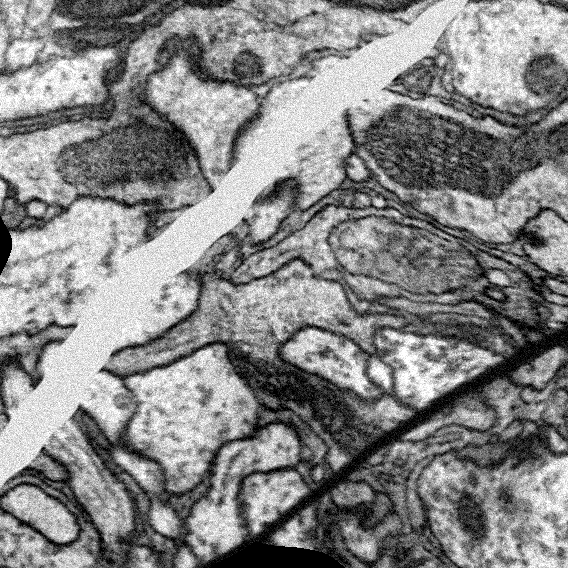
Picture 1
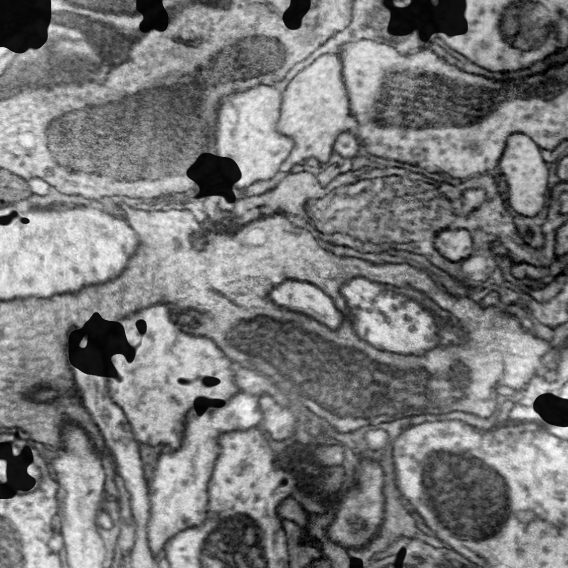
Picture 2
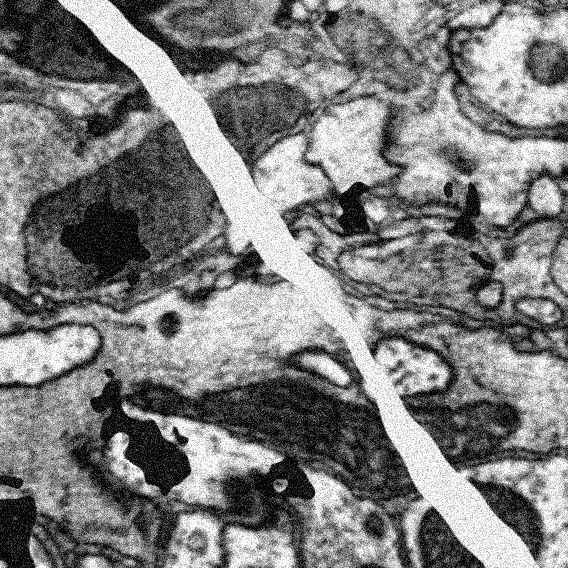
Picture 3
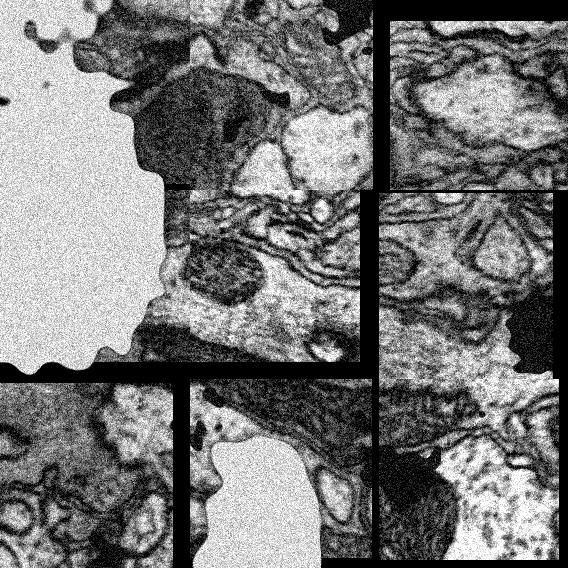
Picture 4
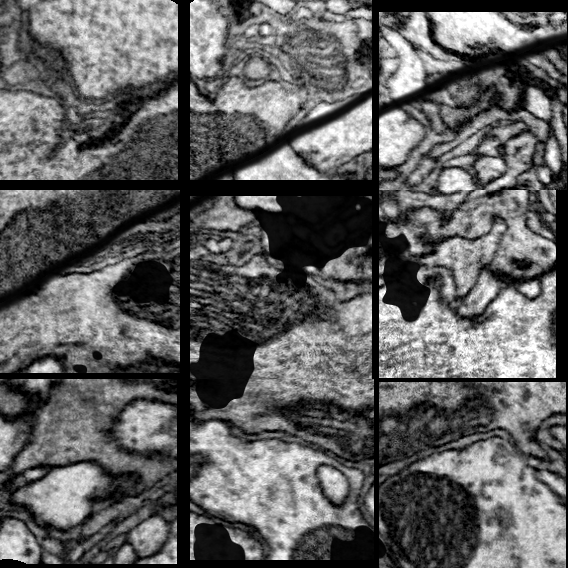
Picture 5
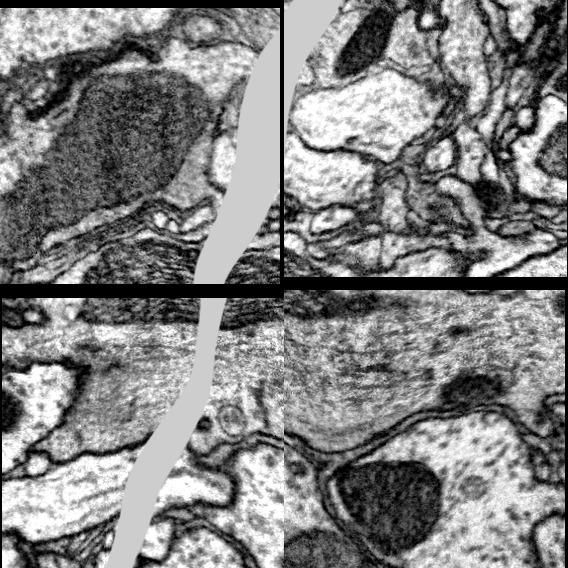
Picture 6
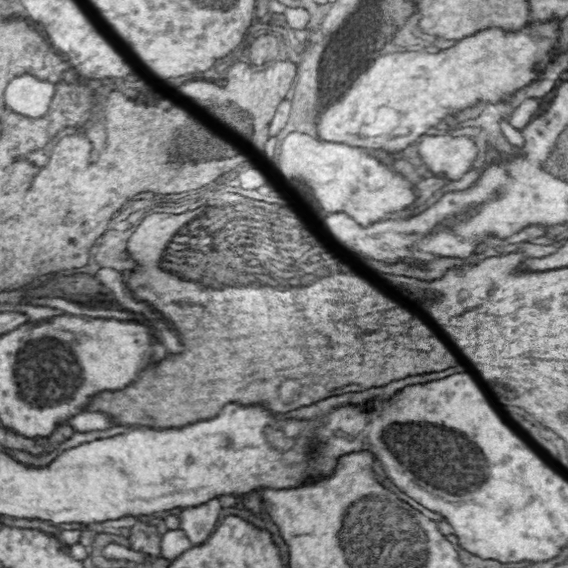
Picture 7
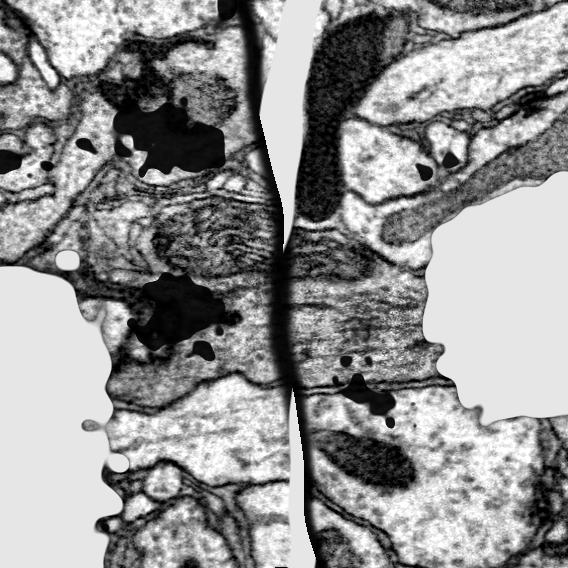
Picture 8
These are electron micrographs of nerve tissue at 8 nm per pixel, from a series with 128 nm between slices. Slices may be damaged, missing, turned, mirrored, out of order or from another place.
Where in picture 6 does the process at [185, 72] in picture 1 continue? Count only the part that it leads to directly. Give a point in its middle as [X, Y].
[323, 179]

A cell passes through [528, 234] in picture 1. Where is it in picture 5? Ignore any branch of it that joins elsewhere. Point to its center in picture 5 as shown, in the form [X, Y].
[457, 185]

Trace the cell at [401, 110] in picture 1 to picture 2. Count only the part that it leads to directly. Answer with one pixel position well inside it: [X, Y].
[413, 108]

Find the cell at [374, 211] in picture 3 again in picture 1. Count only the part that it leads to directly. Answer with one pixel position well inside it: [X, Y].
[357, 170]

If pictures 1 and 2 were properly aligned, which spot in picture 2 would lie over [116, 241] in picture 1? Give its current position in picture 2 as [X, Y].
[112, 208]

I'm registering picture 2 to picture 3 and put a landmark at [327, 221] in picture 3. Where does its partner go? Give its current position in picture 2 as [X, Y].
[310, 173]

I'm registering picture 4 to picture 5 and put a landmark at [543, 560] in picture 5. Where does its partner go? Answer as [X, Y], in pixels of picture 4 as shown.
[504, 538]

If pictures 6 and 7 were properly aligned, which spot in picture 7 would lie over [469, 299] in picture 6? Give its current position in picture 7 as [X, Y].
[479, 299]

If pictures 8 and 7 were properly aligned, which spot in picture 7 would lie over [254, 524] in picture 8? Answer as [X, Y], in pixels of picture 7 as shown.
[290, 535]

